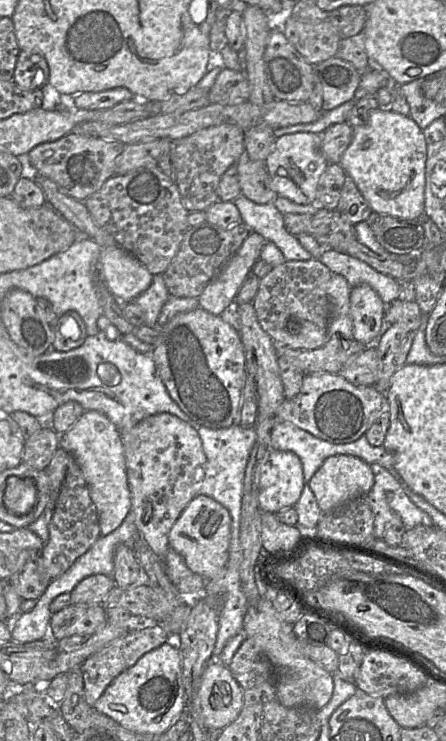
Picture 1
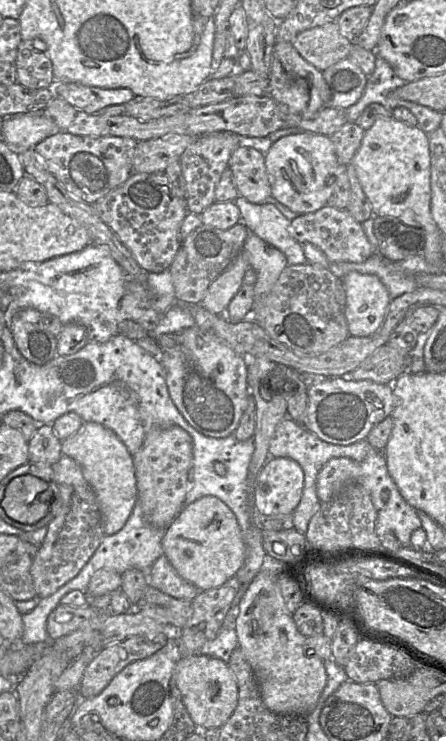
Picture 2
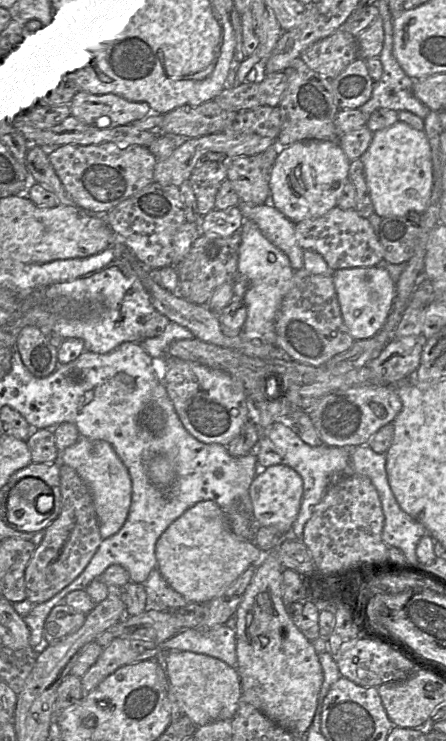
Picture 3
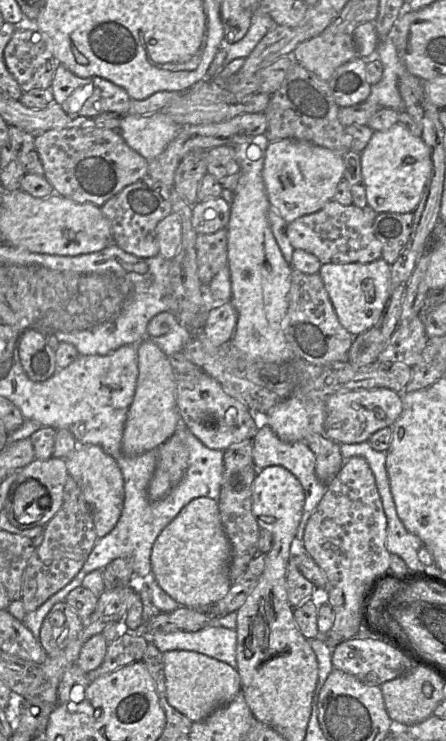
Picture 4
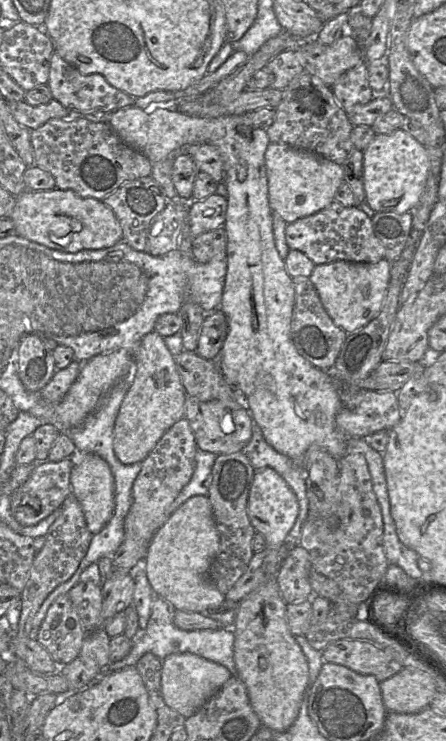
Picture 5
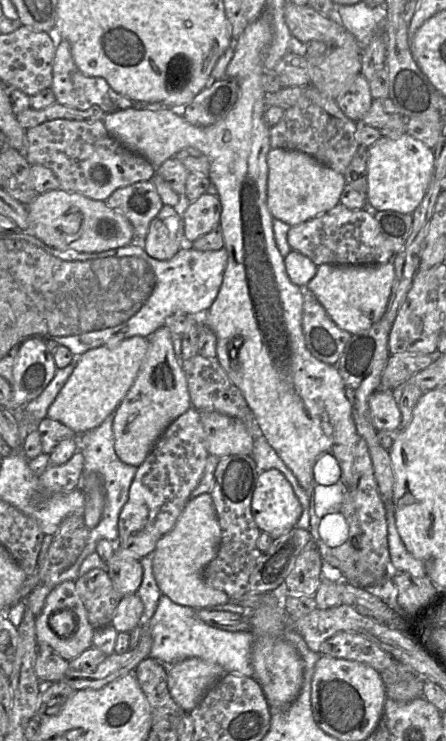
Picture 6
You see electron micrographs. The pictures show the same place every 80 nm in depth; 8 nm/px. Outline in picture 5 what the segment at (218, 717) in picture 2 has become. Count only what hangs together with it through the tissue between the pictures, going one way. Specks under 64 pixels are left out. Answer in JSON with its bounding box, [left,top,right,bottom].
[162,653,233,719]

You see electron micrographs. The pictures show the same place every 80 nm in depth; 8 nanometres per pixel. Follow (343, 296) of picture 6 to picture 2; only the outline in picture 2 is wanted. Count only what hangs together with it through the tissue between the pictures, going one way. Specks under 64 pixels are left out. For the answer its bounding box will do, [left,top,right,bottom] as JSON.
[340,271,392,336]

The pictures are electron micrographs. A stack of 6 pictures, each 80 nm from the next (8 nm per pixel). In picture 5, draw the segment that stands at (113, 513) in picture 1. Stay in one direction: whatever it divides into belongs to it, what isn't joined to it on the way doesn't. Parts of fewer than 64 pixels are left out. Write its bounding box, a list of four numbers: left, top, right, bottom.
[69,453,115,533]

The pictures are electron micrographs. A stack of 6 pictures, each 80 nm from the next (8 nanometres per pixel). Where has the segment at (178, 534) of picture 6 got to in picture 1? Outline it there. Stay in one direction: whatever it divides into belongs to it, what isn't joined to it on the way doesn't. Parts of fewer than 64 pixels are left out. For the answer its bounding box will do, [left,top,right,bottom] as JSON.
[169,494,231,581]

